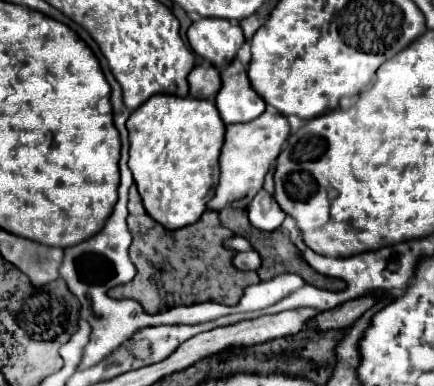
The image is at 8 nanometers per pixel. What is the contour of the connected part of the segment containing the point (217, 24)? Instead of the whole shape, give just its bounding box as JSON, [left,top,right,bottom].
[188,18,244,70]

